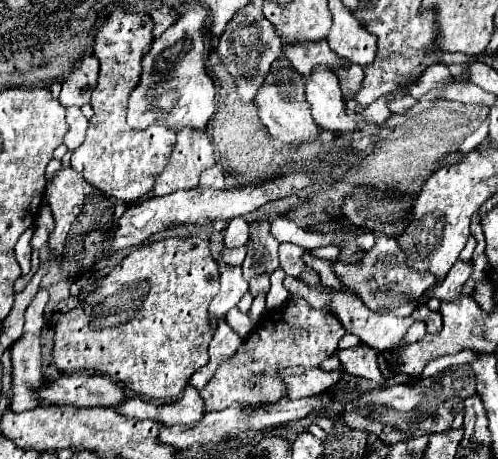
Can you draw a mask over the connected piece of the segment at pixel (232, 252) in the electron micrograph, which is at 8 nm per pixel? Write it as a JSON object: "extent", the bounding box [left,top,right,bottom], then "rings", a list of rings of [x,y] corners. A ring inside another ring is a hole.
{"extent":[222,246,247,265],"rings":[[[247,246],[236,249],[224,248],[222,251],[222,260],[227,264],[241,265],[247,254]]]}

